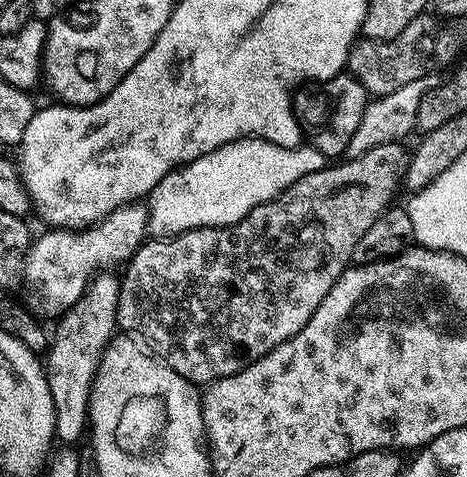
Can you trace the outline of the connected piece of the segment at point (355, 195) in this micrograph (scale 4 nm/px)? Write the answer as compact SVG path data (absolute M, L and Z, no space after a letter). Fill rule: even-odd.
M397 141L385 143L365 151L365 155L344 160L344 165L328 164L313 175L297 179L281 196L253 207L245 219L232 225L144 240L121 273L118 328L197 387L206 387L261 359L309 323L321 299L329 295L335 280L352 264L353 247L357 247L361 235L387 212L388 201L407 170L409 153L403 147Z

